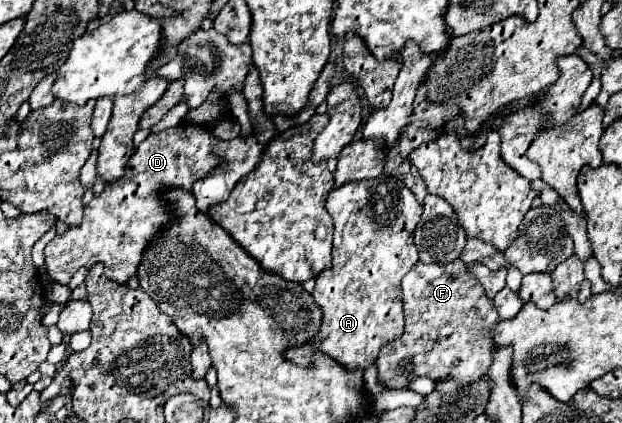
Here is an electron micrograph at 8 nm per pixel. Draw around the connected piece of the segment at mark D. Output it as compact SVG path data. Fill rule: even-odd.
M181 123L173 129L151 133L131 155L125 175L109 183L99 197L93 197L85 207L83 221L77 227L69 227L61 237L55 237L45 247L45 265L53 281L69 285L73 273L81 267L91 269L95 263L103 263L107 277L117 283L127 283L139 267L143 249L161 229L169 223L169 205L161 199L163 187L191 189L197 179L203 179L217 167L217 157L211 155L217 137L193 123ZM175 131L189 131L183 135L173 135Z

